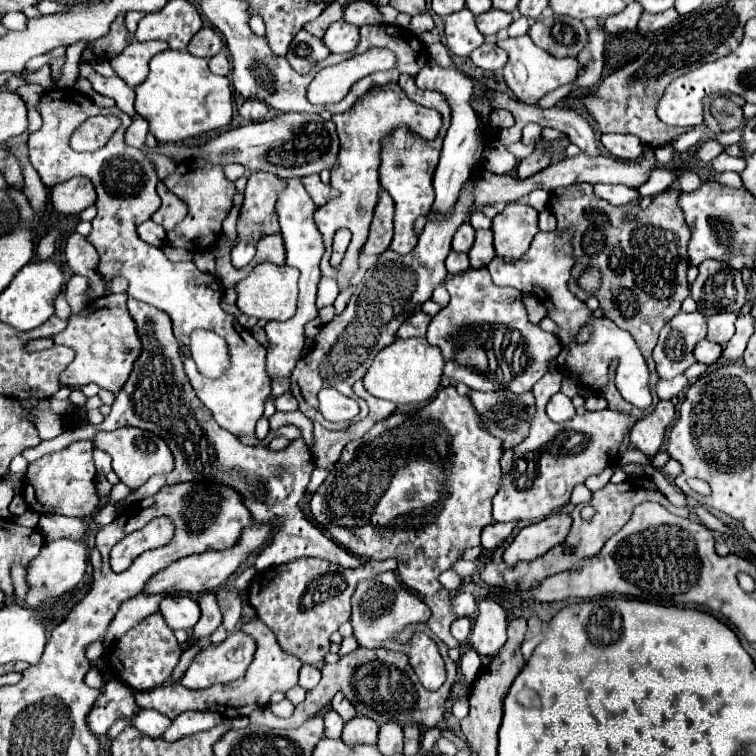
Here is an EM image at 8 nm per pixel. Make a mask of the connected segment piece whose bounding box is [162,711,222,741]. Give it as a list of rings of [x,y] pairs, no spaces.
[[[190,711],[190,713],[180,713],[172,725],[168,727],[168,731],[162,735],[162,739],[166,741],[178,741],[186,735],[198,733],[198,731],[206,731],[216,727],[222,721],[220,713],[210,713],[210,711]]]

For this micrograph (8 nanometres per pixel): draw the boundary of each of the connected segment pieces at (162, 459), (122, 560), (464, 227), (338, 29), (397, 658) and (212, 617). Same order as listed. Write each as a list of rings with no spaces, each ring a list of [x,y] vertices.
[[[122,427],[122,429],[110,431],[110,433],[98,433],[94,437],[94,445],[96,445],[96,449],[102,449],[112,457],[112,469],[116,471],[120,481],[124,485],[128,485],[128,489],[132,489],[132,491],[136,491],[140,485],[144,485],[152,475],[170,473],[174,469],[174,457],[170,453],[166,441],[162,441],[162,437],[158,437],[156,433],[142,431],[138,427]]]
[[[156,517],[146,527],[124,537],[110,553],[110,565],[114,573],[126,571],[132,561],[148,549],[168,545],[174,537],[174,523],[168,517]]]
[[[464,221],[460,227],[458,227],[458,231],[454,233],[454,239],[452,239],[452,249],[454,251],[470,251],[470,247],[472,247],[472,243],[474,243],[474,227],[468,223],[468,221]]]
[[[336,21],[328,27],[322,41],[330,49],[330,53],[348,53],[358,45],[358,37],[358,27],[346,21]]]
[[[358,647],[352,653],[340,657],[334,665],[326,663],[322,667],[322,681],[312,691],[306,693],[306,699],[296,705],[296,711],[292,713],[292,717],[288,717],[288,719],[274,717],[274,713],[270,713],[270,707],[266,705],[266,707],[250,713],[248,719],[250,719],[250,723],[274,727],[274,729],[296,729],[308,717],[314,717],[316,713],[326,709],[326,705],[330,705],[332,697],[338,691],[342,691],[360,715],[366,715],[374,721],[378,721],[380,725],[384,725],[386,721],[398,721],[400,725],[436,727],[436,723],[444,719],[450,687],[456,681],[456,663],[448,657],[448,653],[446,653],[448,649],[438,647],[438,651],[446,663],[446,681],[438,691],[426,691],[422,687],[412,665],[408,663],[406,653],[396,653],[396,651],[388,651],[388,649],[362,649],[362,647]]]
[[[206,593],[200,599],[200,609],[202,609],[202,617],[198,625],[194,625],[194,637],[210,637],[216,631],[216,627],[222,623],[222,615],[216,605],[214,593]]]

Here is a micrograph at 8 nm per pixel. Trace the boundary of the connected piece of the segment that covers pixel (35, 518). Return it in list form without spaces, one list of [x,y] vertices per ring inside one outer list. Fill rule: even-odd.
[[[28,509],[26,513],[23,513],[22,515],[16,517],[16,523],[28,527],[31,529],[36,529],[38,526],[38,522],[40,519],[40,514],[36,513],[36,511],[32,511],[32,509]]]

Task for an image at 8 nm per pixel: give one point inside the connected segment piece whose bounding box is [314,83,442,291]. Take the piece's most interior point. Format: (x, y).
(361, 130)

